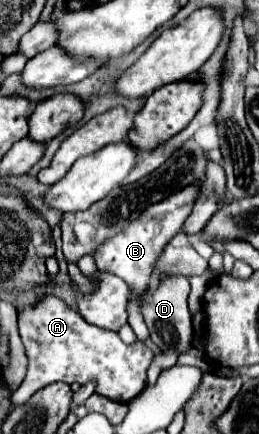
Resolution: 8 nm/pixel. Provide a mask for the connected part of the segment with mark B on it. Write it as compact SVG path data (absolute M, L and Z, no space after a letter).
M200 183L196 185L190 185L178 193L174 193L172 197L160 201L160 203L154 203L150 205L148 209L144 209L140 213L140 217L136 221L132 221L124 233L118 233L118 235L112 235L108 237L108 241L104 241L94 253L94 263L100 271L110 271L118 277L124 277L124 281L132 287L132 293L136 297L140 297L148 283L150 283L150 273L162 253L162 249L166 247L166 243L182 229L182 223L186 221L186 217L190 215L192 211L192 205L198 197L198 187Z

